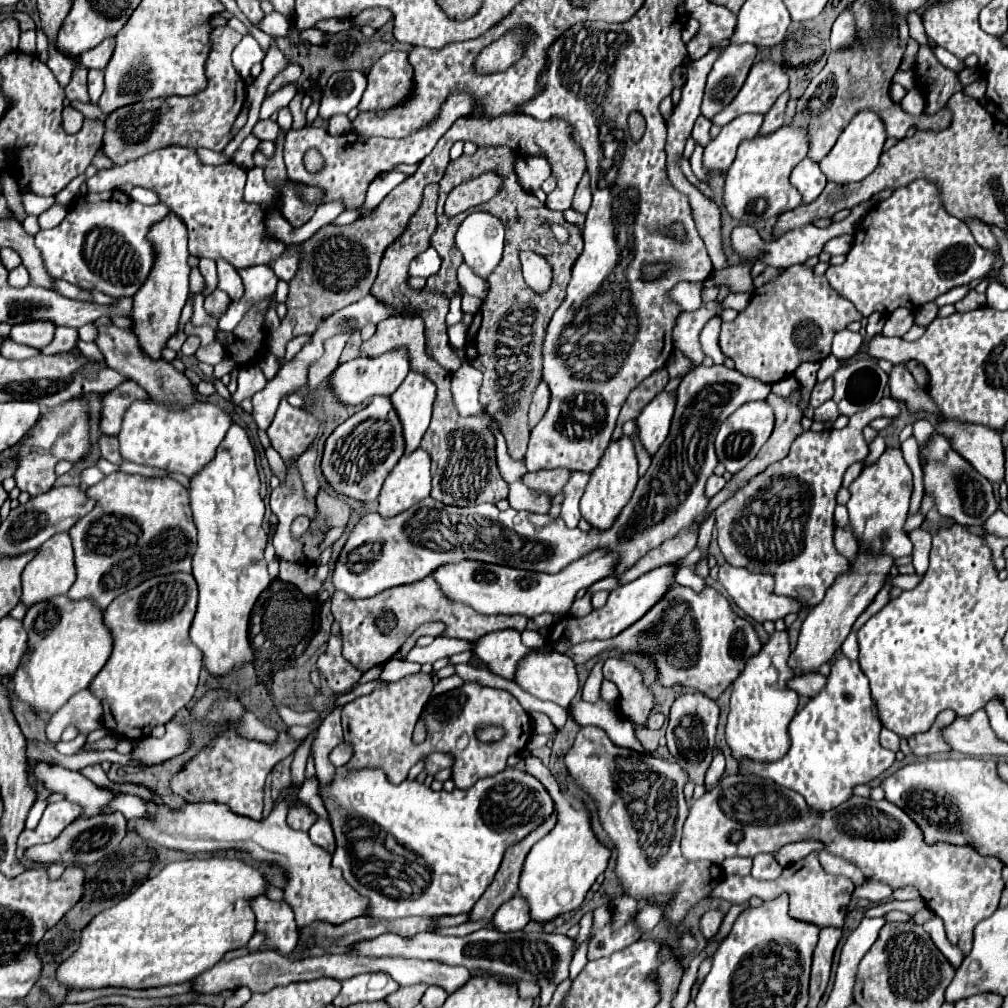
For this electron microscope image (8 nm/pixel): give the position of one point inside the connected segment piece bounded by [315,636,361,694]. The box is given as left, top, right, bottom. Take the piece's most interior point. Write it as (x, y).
(341, 676)

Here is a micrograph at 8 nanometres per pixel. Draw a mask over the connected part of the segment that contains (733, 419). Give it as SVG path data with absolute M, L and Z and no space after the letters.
M765 400L759 402L747 402L747 408L737 408L719 428L719 434L715 438L715 450L717 450L717 458L721 464L725 464L727 472L737 474L741 468L745 468L755 454L759 452L759 448L767 442L767 438L771 436L773 430L773 410L769 408L769 404Z

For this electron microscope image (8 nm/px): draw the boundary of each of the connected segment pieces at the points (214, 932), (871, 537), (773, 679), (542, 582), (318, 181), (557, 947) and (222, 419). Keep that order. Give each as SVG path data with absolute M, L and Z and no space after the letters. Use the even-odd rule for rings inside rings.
M189 858L171 862L121 902L99 912L81 930L79 948L57 966L57 982L67 990L97 990L109 986L147 990L189 982L207 968L213 968L225 952L247 946L255 932L255 914L247 900L265 894L265 882L259 870L241 860Z
M887 448L885 454L871 466L865 466L859 478L849 486L851 498L847 502L849 508L849 524L853 528L855 538L867 548L869 554L889 554L893 558L911 554L911 540L907 536L905 520L909 512L909 498L913 492L911 470L905 464L899 448Z
M787 630L773 632L769 636L769 640L761 646L761 650L747 658L745 668L731 682L731 710L729 710L729 720L727 720L725 730L727 730L727 744L735 756L735 760L739 760L739 758L779 760L779 756L783 756L783 752L787 752L787 724L791 722L791 716L795 716L795 710L797 710L797 692L789 688L789 680L795 678L793 670L787 664L789 656L791 656L791 648L789 648Z
M595 550L589 556L569 564L559 574L539 574L517 570L501 564L487 564L479 560L461 560L455 564L443 564L431 572L431 578L441 586L441 592L451 602L461 602L477 610L479 614L523 614L535 618L537 614L569 614L575 594L581 588L589 588L597 580L613 574L617 556L607 550Z
M453 92L447 102L441 106L441 114L439 118L419 130L417 134L409 136L409 138L389 139L384 137L357 138L355 132L341 136L331 136L329 132L325 132L323 126L305 126L301 130L289 130L287 132L287 140L285 140L285 166L287 166L287 176L293 182L305 182L305 184L313 184L325 190L325 200L323 202L331 202L331 200L345 200L347 210L351 208L359 208L365 200L365 192L367 186L373 182L375 176L379 176L381 172L391 170L395 164L419 164L437 144L437 140L449 130L449 126L461 118L461 116L469 116L477 112L477 104L469 94L461 94L461 92ZM309 148L317 148L321 152L321 156L325 158L325 166L319 172L307 172L305 164L303 164L303 154Z
M481 928L477 932L471 932L463 938L457 936L441 936L433 932L419 932L411 938L403 938L399 934L383 934L373 940L359 940L351 944L347 954L351 956L367 956L367 958L419 958L419 960L435 960L445 962L453 966L465 966L471 972L487 972L491 976L499 976L503 980L529 980L537 982L541 986L541 1004L549 1004L551 996L555 992L555 986L559 986L563 980L569 978L569 964L575 952L575 940L565 934L545 934L545 932L497 932L495 928Z
M149 396L147 400L135 400L127 408L119 432L119 452L123 460L135 464L193 476L203 464L207 464L207 460L211 460L215 448L227 434L229 424L231 418L221 408L215 408L215 404L211 404L209 400L197 398L193 404L187 406L169 406Z

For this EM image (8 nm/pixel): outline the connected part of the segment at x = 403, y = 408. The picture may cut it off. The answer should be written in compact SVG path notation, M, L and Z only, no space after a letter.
M409 372L397 392L391 394L391 404L403 426L405 454L411 454L419 448L419 442L431 420L433 400L435 384L417 372Z

